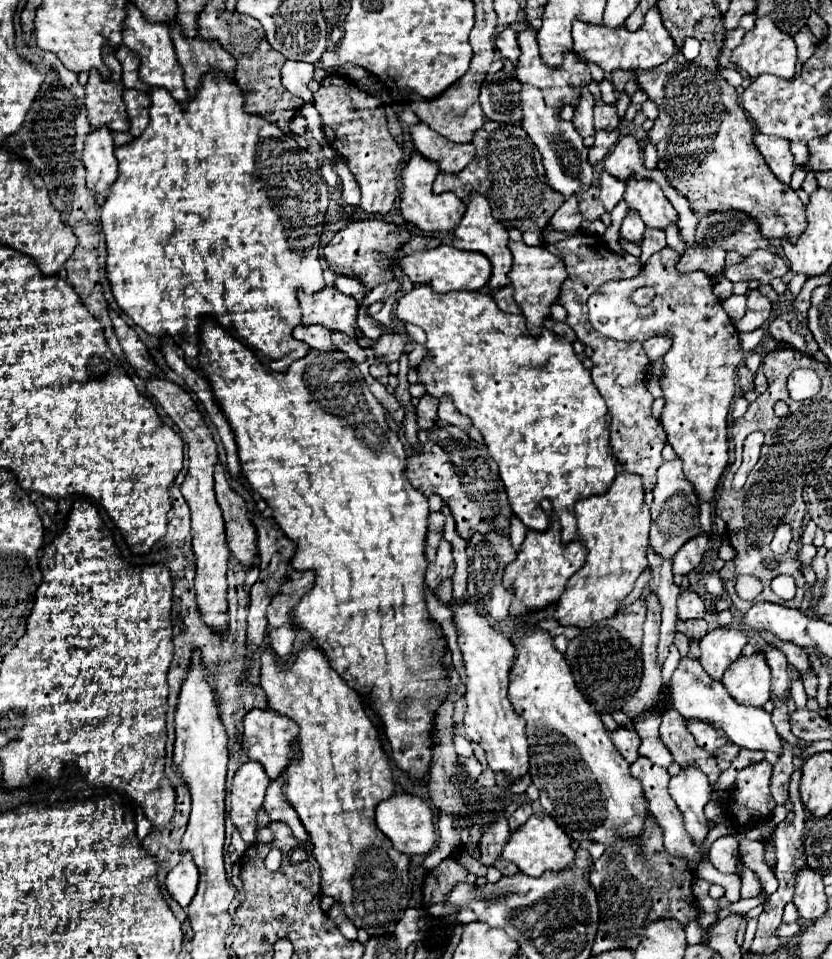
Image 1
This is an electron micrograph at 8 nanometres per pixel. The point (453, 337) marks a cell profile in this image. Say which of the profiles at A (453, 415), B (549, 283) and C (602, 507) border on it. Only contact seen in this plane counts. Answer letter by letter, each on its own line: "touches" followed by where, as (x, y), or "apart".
A: touches (458, 409)
B: touches (528, 328)
C: touches (590, 496)

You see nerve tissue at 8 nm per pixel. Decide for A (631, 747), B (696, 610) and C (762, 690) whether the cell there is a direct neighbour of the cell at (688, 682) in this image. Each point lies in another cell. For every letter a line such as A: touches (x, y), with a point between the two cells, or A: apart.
A: apart
B: apart
C: touches (735, 699)

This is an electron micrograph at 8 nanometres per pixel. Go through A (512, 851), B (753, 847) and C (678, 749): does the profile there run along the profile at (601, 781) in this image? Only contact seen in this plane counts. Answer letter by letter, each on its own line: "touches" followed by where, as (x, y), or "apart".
A: touches (558, 824)
B: apart
C: apart

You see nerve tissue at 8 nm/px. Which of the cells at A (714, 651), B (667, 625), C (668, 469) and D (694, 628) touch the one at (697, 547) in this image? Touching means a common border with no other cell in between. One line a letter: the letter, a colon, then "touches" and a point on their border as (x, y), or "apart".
A: apart
B: touches (671, 567)
C: touches (684, 543)
D: apart

